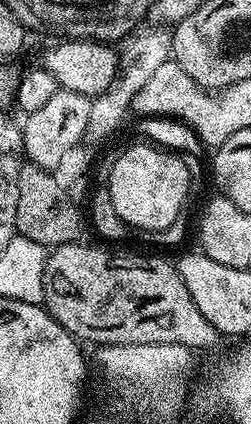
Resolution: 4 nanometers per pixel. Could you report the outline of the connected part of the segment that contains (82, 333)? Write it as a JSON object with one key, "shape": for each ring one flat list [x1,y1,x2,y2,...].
{"shape":[[74,243,72,245,56,246,46,256,45,270,43,271,43,291,45,292,44,308,48,309,49,314,67,330,67,332,76,337,78,342,94,341,94,346,103,345,142,345,151,343,152,345,186,345,189,349,200,351,200,349,213,349,220,341,223,341,222,334,217,332,203,315,199,315,199,307,195,307,195,299,187,292,187,286,183,284,183,279,179,279,179,271,172,260,164,261,161,257,136,257,133,253,112,253,109,249,100,249,97,245,81,245]]}

